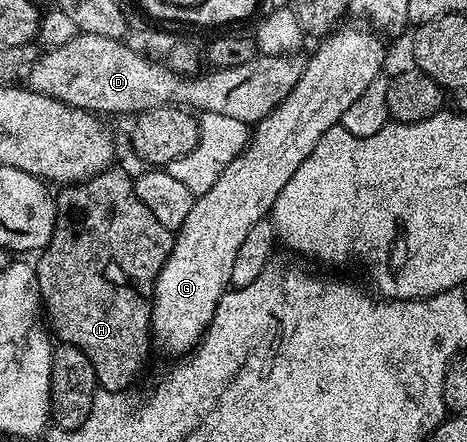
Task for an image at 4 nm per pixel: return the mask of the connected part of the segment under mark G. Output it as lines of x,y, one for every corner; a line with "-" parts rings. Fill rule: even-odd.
372,27
365,28
345,28
334,30
320,41
321,44
310,55
305,62
305,69
299,78
299,82
295,82
295,88
287,94
287,98
283,98
283,102
279,102
279,106
275,106
275,110
271,110
255,127
252,129
249,142
245,149
236,156
228,166
223,169
217,176
213,177
213,185
211,190
200,193
194,199
191,206
191,214
187,214
187,222
181,228
178,228
173,238
173,249
167,258
167,262
163,266
163,270
159,270
159,278
155,282
155,290
153,291
153,330
151,340
154,345
157,344
165,352
185,352
181,354
192,353
193,349
201,343
202,336
209,328
211,318
215,314
215,310
221,301
221,295
230,287
229,279
231,278
231,269
235,267
235,254
239,254
239,246
243,246
243,238
247,238
247,230
251,230
251,226
255,226
255,222
266,219
273,211
273,204
279,198
279,194
283,190
283,186
287,186
287,182
291,182
291,174
295,174
295,170
299,170
299,166
303,166
303,162
311,154
311,150
315,150
315,146
319,142
319,138
323,138
323,134
327,130
338,127
341,122
341,116
347,110
347,106
351,106
351,102
355,102
355,98
359,98
359,94
363,94
363,90
367,90
367,86
371,86
371,82
375,82
377,76
382,75
385,64
385,44
386,41

